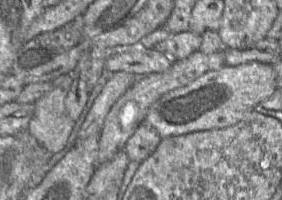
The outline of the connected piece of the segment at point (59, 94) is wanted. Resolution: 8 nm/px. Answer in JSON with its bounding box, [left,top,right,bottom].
[28,87,76,153]

